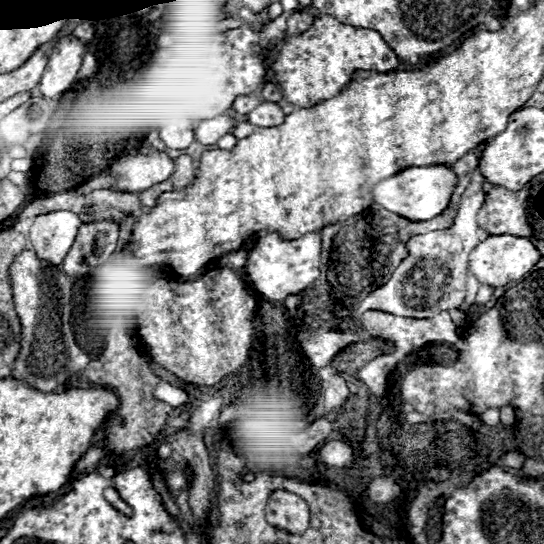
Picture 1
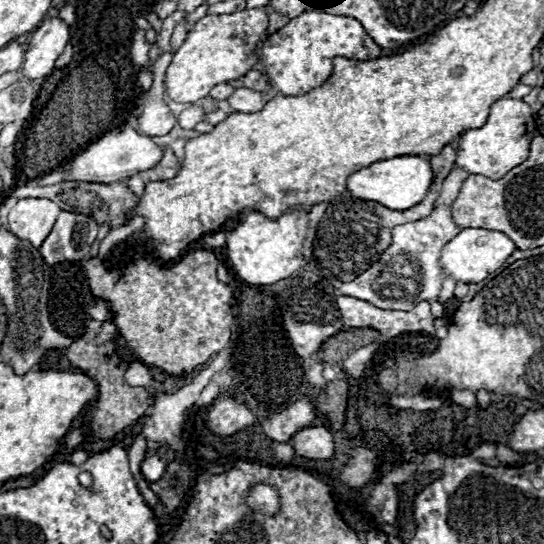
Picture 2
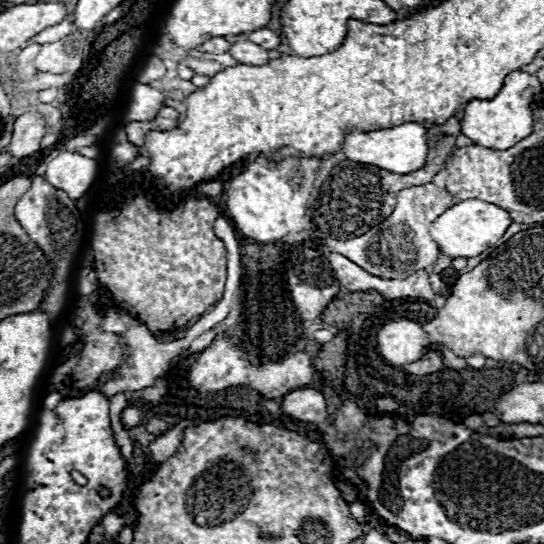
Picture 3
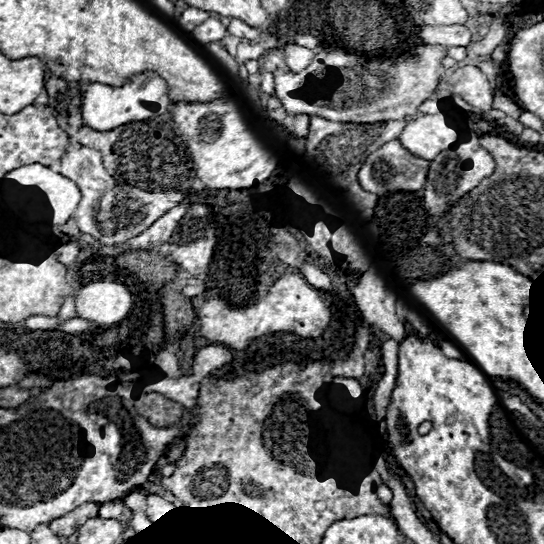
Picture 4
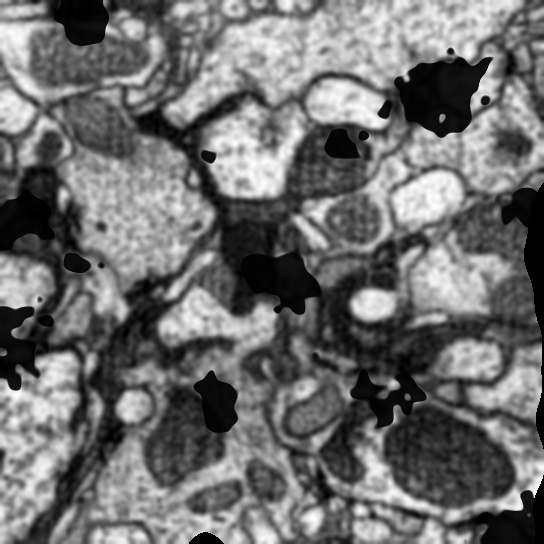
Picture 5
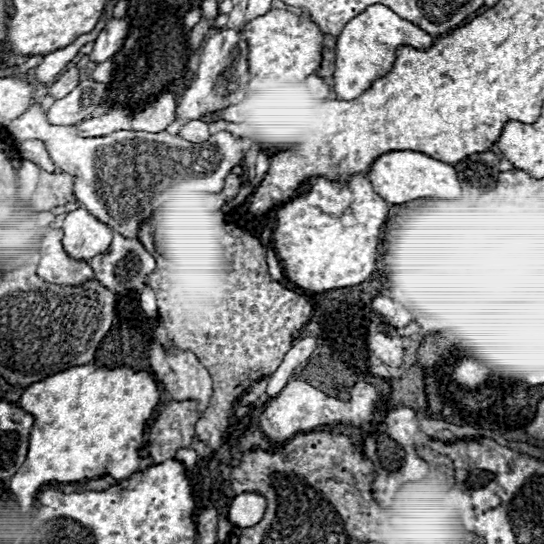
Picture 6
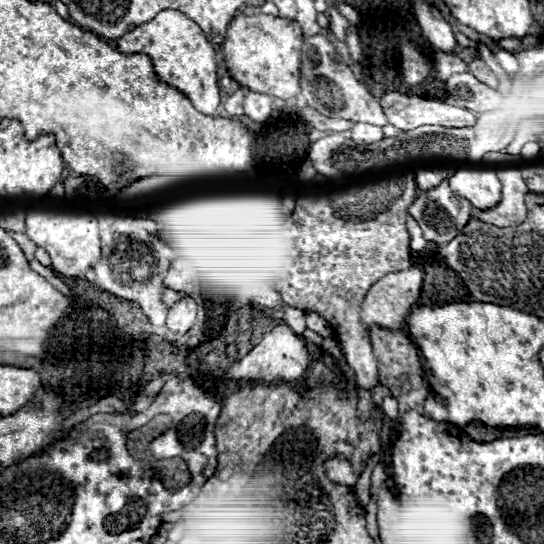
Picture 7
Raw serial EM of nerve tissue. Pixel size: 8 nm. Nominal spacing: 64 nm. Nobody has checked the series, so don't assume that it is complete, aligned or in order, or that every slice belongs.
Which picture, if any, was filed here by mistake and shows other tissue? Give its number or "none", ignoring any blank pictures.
none

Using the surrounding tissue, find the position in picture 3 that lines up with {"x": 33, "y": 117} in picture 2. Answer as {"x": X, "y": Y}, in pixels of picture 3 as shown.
{"x": 80, "y": 72}

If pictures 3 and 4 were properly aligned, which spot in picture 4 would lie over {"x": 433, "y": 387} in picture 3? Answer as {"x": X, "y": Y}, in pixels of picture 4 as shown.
{"x": 78, "y": 350}

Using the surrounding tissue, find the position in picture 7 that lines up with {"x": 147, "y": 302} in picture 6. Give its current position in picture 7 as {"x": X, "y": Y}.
{"x": 418, "y": 243}

